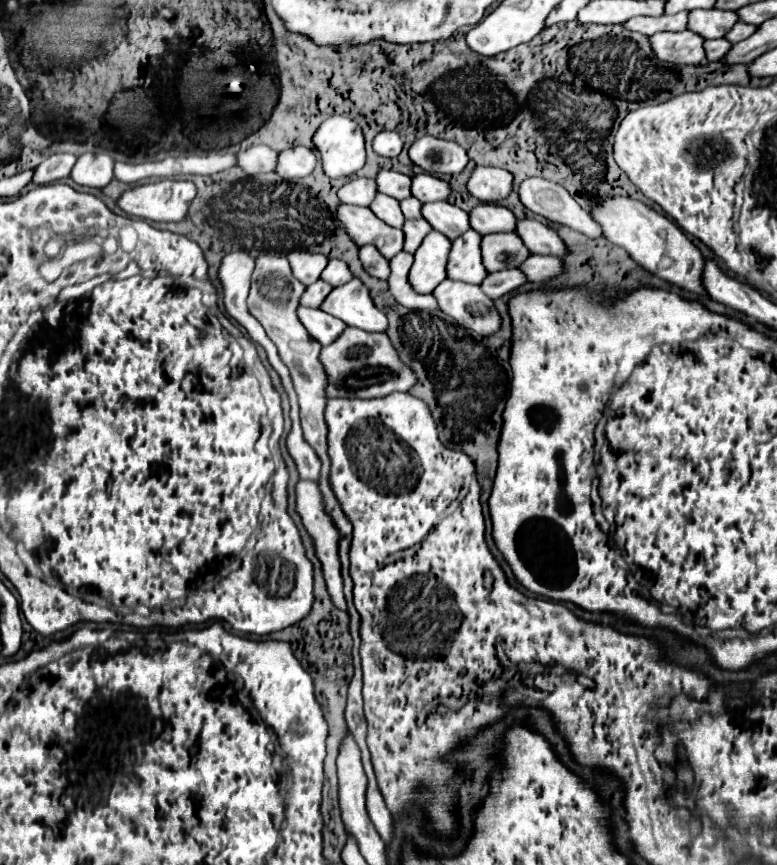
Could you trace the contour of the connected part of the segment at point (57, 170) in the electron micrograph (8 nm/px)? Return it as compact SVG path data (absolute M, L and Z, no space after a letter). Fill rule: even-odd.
M52 154L48 160L44 160L36 170L34 170L34 184L52 184L60 182L70 176L74 164L76 164L74 154Z

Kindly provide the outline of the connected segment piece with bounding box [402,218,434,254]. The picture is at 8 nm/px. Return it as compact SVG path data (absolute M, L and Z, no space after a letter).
M424 218L420 220L406 220L404 222L404 250L406 252L416 252L416 248L422 244L422 240L434 230Z

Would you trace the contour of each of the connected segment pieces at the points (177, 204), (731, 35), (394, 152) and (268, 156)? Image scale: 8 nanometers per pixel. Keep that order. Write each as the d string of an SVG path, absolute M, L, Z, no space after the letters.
M160 180L124 192L118 206L144 220L180 222L188 216L194 198L196 186L190 180Z
M738 22L728 34L726 34L726 38L728 40L732 40L732 44L736 44L736 42L740 42L740 40L744 40L744 38L748 38L748 36L752 36L756 32L756 26L754 24L744 24L744 22Z
M384 130L380 132L376 138L374 138L374 152L380 154L380 156L386 156L386 158L394 158L402 152L402 138L396 130Z
M250 146L242 152L238 152L238 166L254 176L260 172L274 172L278 164L278 152L270 146Z

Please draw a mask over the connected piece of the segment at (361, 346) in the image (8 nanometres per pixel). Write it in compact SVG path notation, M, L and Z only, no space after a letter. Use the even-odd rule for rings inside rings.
M346 328L330 346L322 348L320 360L328 372L328 398L376 398L392 392L408 392L418 382L416 372L402 362L386 332L374 334Z

